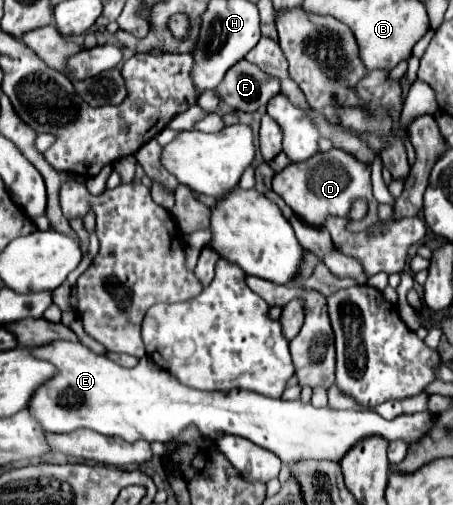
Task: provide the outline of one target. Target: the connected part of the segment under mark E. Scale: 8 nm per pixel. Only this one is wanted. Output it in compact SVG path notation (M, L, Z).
M50 342L32 348L30 354L52 362L58 370L34 390L28 404L28 412L46 432L60 434L90 428L126 442L168 442L186 426L194 424L206 438L214 440L218 432L236 434L274 452L282 462L294 464L300 460L340 462L350 448L370 436L382 436L388 442L404 440L406 444L414 444L428 434L436 422L436 416L430 412L400 414L386 420L374 410L314 408L300 400L286 402L248 390L230 390L228 394L204 392L180 384L174 376L166 374L166 370L154 366L150 358L142 358L134 368L122 368L108 356L94 354L82 342Z

